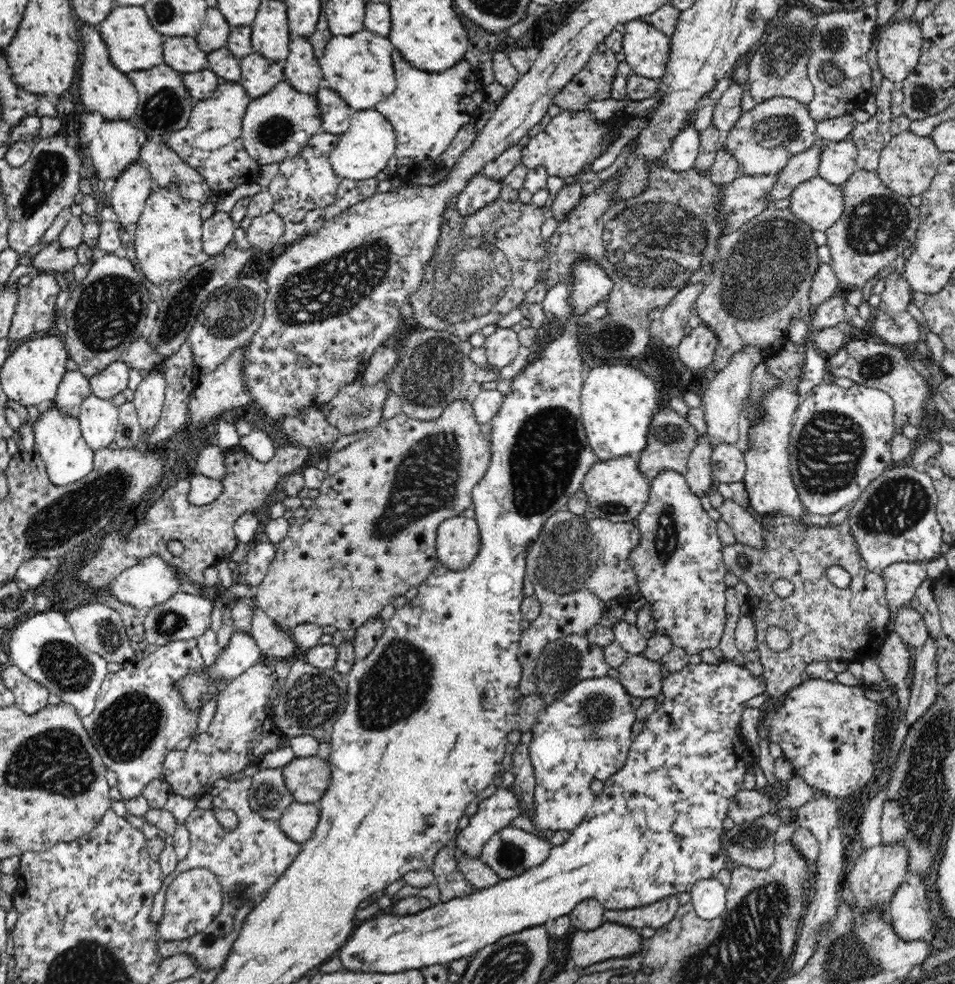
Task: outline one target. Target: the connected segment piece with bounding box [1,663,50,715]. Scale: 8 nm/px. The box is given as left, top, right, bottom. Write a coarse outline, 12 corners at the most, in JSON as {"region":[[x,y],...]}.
{"region":[[14,664],[1,682],[28,715],[49,704],[49,691]]}

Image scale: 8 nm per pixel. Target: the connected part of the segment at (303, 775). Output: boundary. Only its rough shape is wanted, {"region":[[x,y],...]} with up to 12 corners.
{"region":[[318,755],[294,757],[282,773],[294,801],[317,804],[331,781]]}

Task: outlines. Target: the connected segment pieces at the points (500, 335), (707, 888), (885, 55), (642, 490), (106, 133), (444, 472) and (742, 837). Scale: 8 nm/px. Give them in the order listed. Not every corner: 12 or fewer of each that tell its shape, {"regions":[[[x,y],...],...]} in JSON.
{"regions":[[[499,325],[486,337],[489,368],[510,364],[521,347],[511,327]],[[716,878],[697,880],[691,903],[701,919],[725,910],[727,888]],[[904,18],[883,27],[877,63],[899,86],[918,64],[922,29]],[[635,456],[599,460],[587,516],[636,520],[650,498]],[[105,120],[88,144],[96,178],[119,177],[136,161],[138,126]],[[467,399],[330,453],[255,590],[352,633],[439,563],[492,443]],[[766,812],[724,832],[726,856],[767,869],[780,815]]]}

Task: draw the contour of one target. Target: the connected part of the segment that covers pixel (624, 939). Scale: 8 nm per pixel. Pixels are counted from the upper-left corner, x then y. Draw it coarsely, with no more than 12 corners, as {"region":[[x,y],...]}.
{"region":[[604,921],[577,929],[568,948],[582,968],[634,957],[637,929]]}

